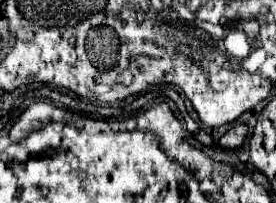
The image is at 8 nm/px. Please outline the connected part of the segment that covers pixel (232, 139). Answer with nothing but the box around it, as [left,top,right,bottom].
[220,125,248,149]

